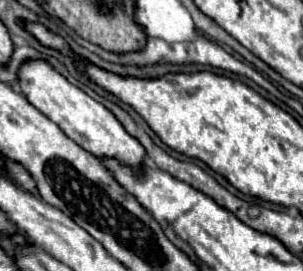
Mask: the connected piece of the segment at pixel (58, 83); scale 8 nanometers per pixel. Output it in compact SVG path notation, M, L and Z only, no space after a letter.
M28 59L18 69L18 85L24 97L50 121L54 121L66 137L70 137L74 143L78 143L82 149L96 157L116 157L122 163L138 169L144 163L146 151L134 139L126 133L126 129L120 125L120 121L96 99L86 95L82 89L72 85L64 75L60 75L48 61L44 59Z

